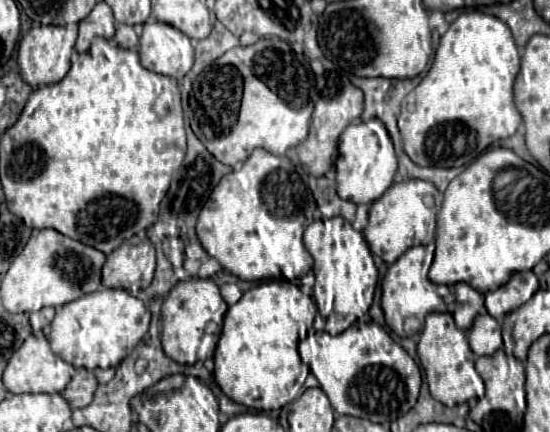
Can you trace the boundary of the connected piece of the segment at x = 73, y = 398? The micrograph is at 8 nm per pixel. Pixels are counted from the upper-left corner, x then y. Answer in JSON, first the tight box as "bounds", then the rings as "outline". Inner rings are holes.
{"bounds":[64,369,98,409],"outline":[[[76,369],[76,375],[70,379],[70,383],[64,389],[64,397],[72,409],[86,407],[92,401],[96,387],[98,387],[98,381],[92,371]]]}

